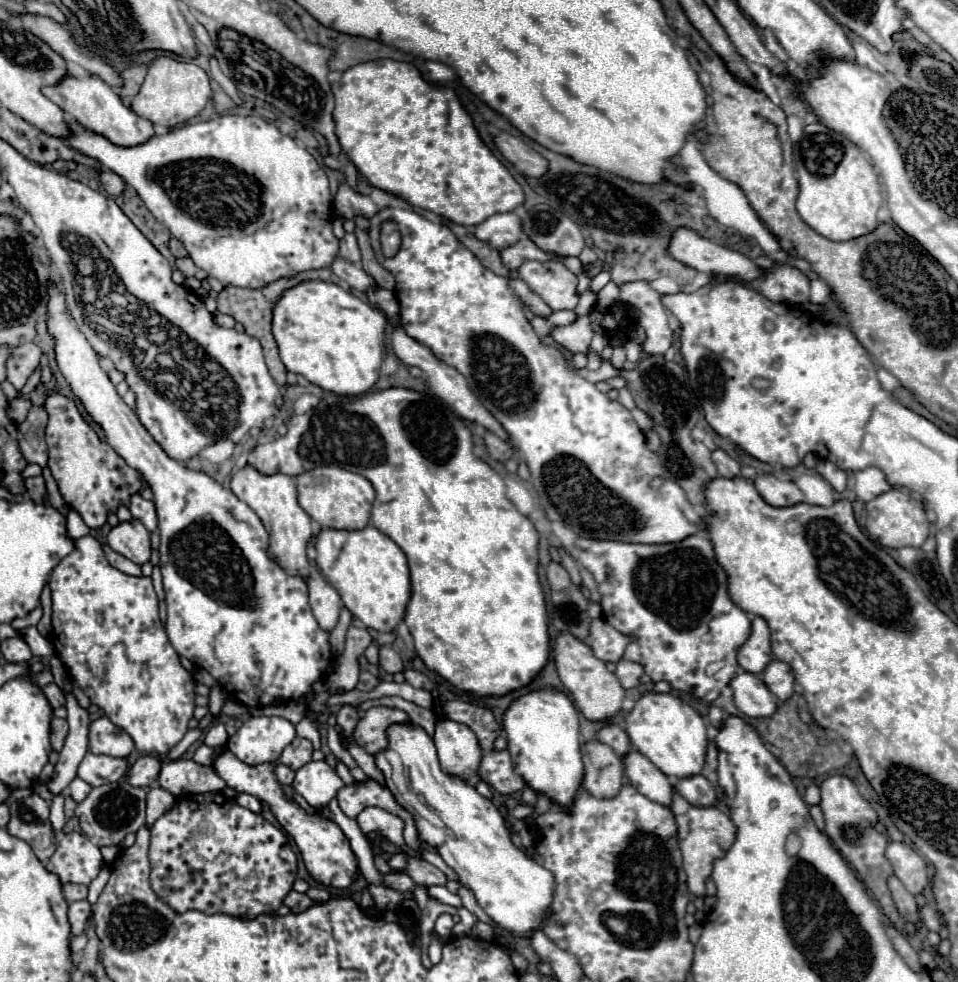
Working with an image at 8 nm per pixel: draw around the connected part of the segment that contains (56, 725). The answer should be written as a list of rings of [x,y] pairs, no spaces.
[[[53,718],[53,722],[51,722],[51,746],[55,752],[59,752],[63,748],[67,732],[69,732],[67,722],[63,718]]]

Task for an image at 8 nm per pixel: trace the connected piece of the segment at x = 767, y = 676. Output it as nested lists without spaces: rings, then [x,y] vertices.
[[[771,660],[767,668],[761,672],[761,678],[781,702],[785,702],[793,694],[793,672],[791,666],[787,666],[785,662]]]

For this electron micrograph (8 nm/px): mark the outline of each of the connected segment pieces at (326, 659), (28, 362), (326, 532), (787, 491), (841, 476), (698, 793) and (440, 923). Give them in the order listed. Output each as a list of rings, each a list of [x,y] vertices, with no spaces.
[[[51,288],[47,324],[57,342],[55,358],[59,370],[69,382],[73,394],[81,400],[89,416],[101,424],[109,446],[149,482],[155,494],[153,502],[159,516],[161,574],[167,604],[165,630],[173,648],[195,666],[205,668],[229,692],[231,698],[239,700],[247,708],[275,706],[279,702],[299,700],[311,694],[313,684],[317,684],[323,676],[329,676],[333,670],[335,656],[331,652],[329,632],[317,624],[311,612],[305,578],[287,574],[277,560],[269,556],[269,534],[259,516],[245,502],[205,472],[189,470],[163,452],[163,448],[143,428],[137,414],[121,400],[109,376],[99,368],[95,350],[87,338],[71,326],[65,314],[63,294],[55,288]]]
[[[35,342],[29,344],[21,344],[15,346],[11,350],[11,356],[7,360],[7,380],[15,386],[15,388],[23,388],[27,378],[35,372],[35,368],[39,366],[41,360],[41,348]]]
[[[367,524],[363,530],[323,528],[315,538],[317,568],[339,592],[345,608],[367,628],[391,632],[403,620],[411,584],[403,550],[381,530]]]
[[[773,474],[757,476],[753,482],[755,482],[755,488],[759,490],[759,494],[771,506],[793,506],[793,504],[799,504],[805,500],[803,492],[793,482],[779,480]]]
[[[819,460],[817,466],[815,466],[817,474],[821,474],[837,492],[843,492],[845,486],[847,486],[847,474],[837,466],[833,464],[831,460]]]
[[[701,774],[681,778],[675,782],[675,792],[683,796],[691,806],[711,806],[717,798],[717,788]]]
[[[441,914],[439,918],[437,918],[437,922],[435,922],[435,932],[439,934],[439,936],[451,936],[451,930],[453,930],[453,926],[455,926],[455,922],[453,922],[453,918],[451,918],[451,914]]]

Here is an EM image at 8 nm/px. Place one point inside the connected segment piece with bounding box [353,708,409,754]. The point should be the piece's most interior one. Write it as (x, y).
(370, 733)

